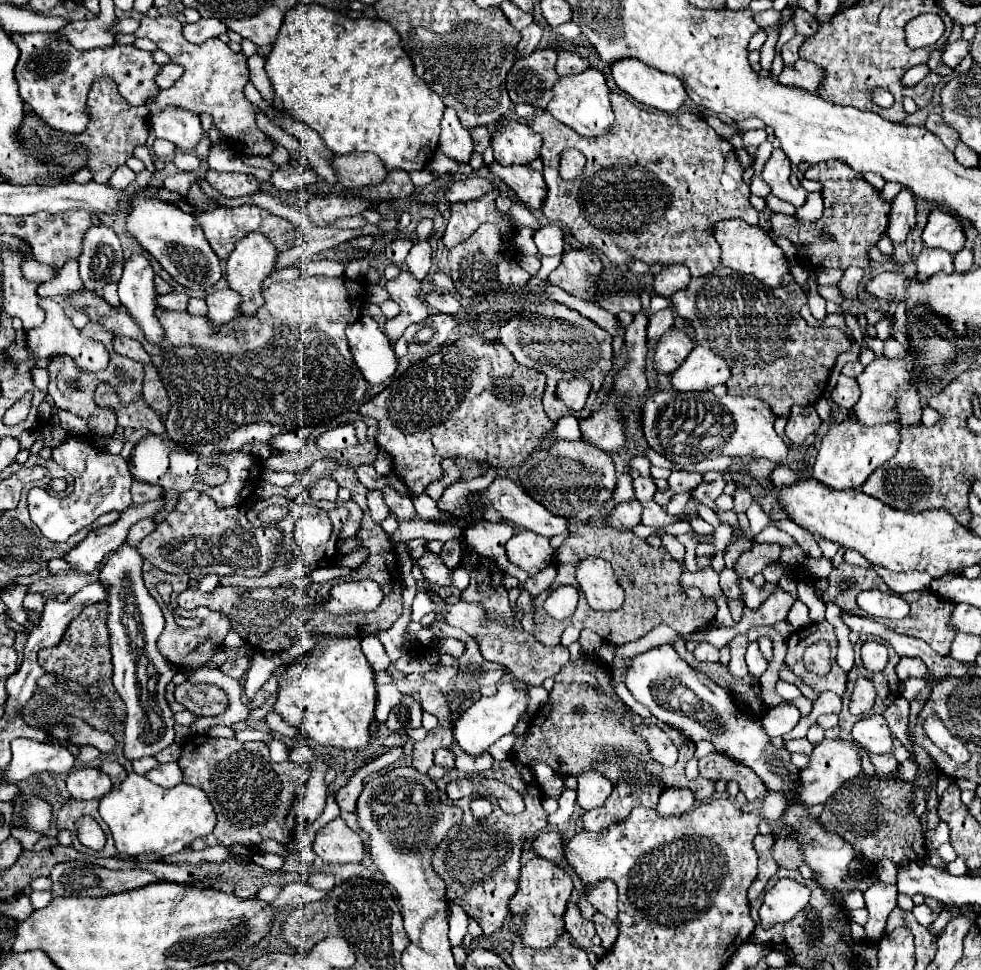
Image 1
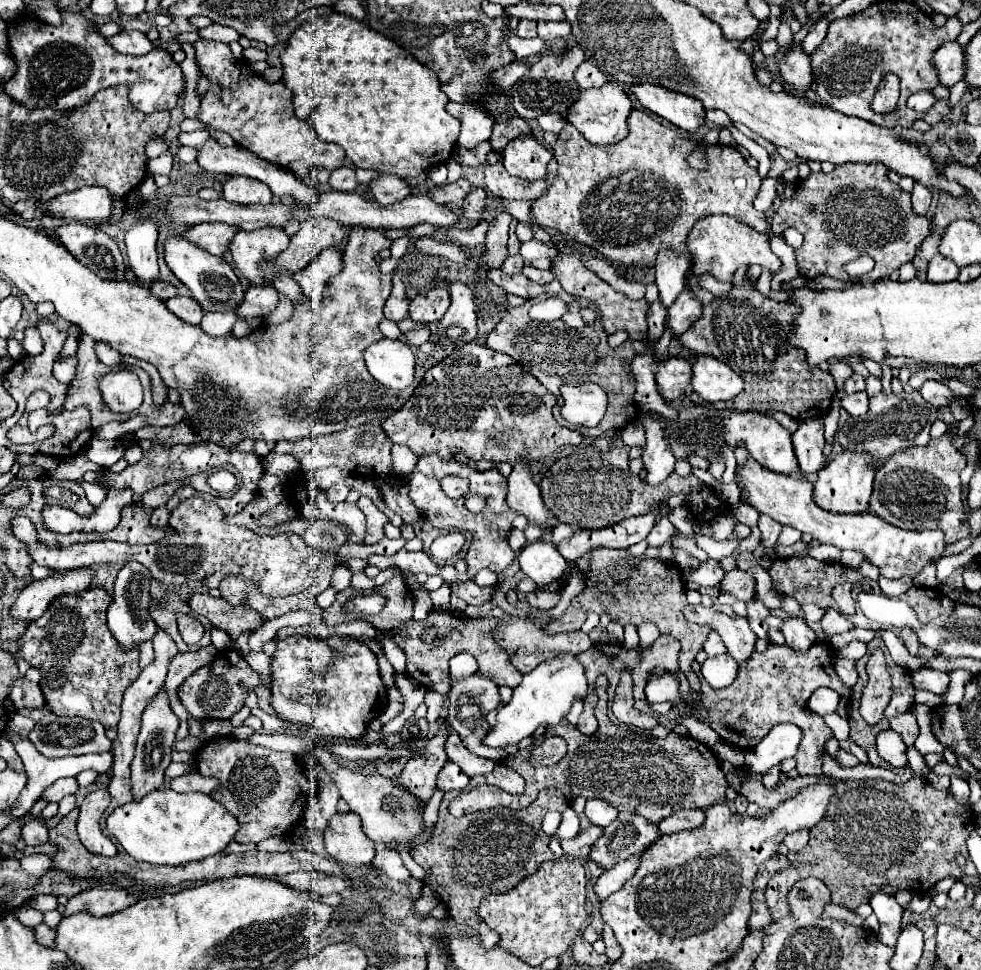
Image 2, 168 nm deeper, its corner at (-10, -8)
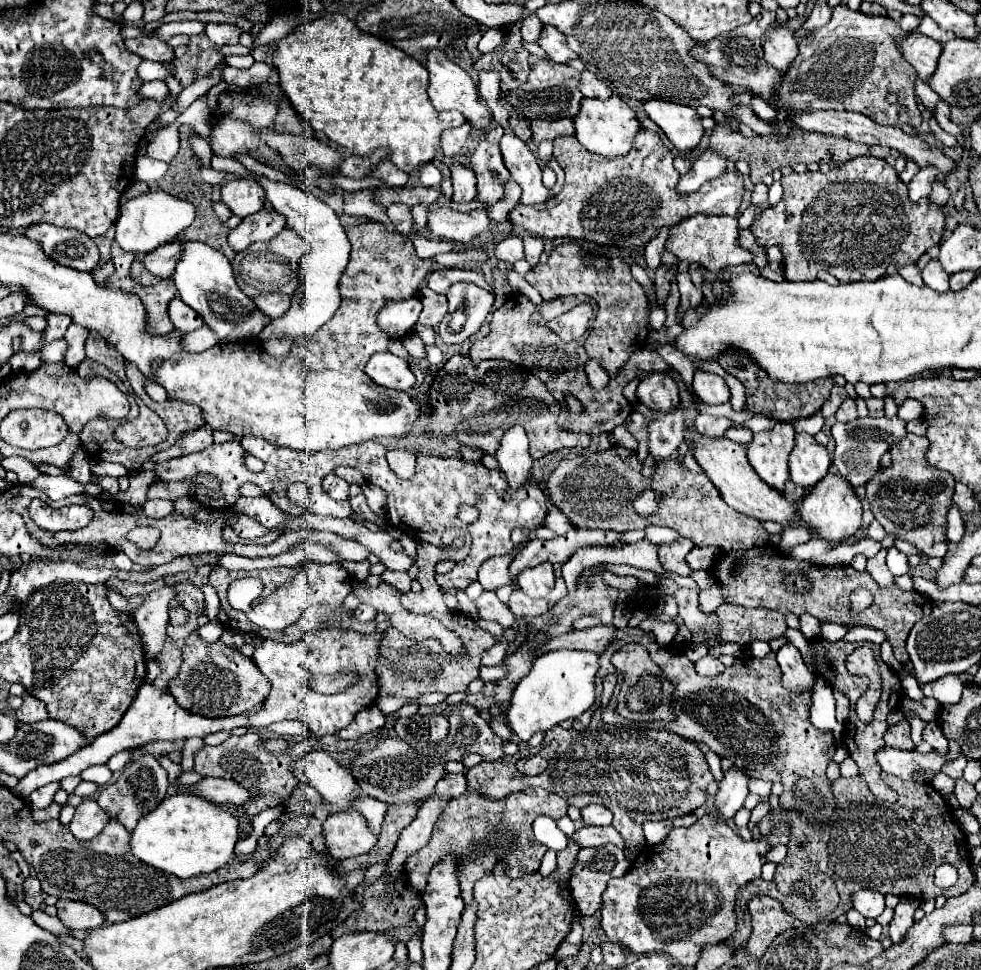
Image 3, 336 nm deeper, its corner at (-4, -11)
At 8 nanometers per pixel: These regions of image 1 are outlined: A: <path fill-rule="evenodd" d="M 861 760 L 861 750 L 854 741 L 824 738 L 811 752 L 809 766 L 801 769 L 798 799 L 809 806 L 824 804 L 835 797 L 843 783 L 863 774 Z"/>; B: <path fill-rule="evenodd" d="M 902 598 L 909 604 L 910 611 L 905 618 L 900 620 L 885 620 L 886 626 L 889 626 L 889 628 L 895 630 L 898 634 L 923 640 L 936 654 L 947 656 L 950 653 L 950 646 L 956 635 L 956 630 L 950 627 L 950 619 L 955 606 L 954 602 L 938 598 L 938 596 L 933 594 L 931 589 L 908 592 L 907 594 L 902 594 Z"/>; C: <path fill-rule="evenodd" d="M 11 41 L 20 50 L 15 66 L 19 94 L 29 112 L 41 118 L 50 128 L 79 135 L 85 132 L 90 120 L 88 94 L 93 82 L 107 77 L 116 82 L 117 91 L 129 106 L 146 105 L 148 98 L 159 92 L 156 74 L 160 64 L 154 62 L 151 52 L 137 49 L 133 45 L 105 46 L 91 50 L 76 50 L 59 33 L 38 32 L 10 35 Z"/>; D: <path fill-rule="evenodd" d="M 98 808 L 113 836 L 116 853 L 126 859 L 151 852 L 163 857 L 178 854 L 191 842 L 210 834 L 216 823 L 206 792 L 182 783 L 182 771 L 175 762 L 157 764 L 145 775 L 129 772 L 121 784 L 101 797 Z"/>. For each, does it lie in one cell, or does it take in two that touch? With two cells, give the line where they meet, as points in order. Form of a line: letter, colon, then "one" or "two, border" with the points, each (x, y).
A: one
B: one
C: one
D: two, border (143, 775), (164, 787), (175, 786), (181, 783)

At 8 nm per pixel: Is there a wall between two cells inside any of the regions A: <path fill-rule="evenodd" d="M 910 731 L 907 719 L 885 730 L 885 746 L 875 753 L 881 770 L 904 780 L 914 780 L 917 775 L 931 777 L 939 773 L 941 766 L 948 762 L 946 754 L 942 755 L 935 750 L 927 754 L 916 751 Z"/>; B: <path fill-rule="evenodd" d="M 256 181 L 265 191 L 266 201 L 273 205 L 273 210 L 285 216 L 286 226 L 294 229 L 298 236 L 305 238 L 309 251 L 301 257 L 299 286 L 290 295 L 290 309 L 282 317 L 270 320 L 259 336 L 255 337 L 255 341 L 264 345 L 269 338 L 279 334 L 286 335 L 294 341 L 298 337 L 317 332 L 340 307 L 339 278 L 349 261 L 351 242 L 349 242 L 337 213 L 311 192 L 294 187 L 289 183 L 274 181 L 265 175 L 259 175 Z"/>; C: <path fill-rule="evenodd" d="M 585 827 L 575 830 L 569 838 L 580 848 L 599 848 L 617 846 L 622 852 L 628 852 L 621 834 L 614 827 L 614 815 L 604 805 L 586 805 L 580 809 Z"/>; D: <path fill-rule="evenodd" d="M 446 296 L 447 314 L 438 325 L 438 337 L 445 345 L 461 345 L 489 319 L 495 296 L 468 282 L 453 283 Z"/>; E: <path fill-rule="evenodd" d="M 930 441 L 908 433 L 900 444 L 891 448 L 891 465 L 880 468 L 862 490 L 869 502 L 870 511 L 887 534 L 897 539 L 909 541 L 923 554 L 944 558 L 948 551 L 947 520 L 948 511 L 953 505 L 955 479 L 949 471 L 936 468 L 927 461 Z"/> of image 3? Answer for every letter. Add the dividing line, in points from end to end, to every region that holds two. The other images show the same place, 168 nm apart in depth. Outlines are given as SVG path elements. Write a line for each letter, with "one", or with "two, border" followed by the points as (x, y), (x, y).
A: two, border (885, 746), (897, 746), (907, 750), (914, 749)
B: one
C: two, border (612, 823), (598, 825), (585, 826)
D: one
E: one

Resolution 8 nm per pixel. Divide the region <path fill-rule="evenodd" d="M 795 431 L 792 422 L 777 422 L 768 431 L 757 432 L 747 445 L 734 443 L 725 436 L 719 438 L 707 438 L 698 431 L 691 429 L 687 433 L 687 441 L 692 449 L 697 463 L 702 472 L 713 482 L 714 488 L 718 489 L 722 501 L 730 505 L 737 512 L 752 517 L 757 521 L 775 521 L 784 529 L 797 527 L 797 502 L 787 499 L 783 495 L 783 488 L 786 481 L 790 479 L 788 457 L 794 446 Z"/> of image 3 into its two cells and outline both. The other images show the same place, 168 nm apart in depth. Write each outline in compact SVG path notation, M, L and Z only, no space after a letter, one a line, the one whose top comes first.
M777 422L772 429L755 433L746 446L751 468L779 491L790 479L788 457L793 450L795 433L792 422Z
M694 429L688 431L687 441L702 472L705 472L705 475L713 482L714 488L718 489L722 501L725 501L727 505L757 521L775 521L784 529L797 527L798 501L787 499L783 495L783 490L779 491L770 487L757 475L757 472L754 472L747 458L747 445L734 443L725 436L707 438Z

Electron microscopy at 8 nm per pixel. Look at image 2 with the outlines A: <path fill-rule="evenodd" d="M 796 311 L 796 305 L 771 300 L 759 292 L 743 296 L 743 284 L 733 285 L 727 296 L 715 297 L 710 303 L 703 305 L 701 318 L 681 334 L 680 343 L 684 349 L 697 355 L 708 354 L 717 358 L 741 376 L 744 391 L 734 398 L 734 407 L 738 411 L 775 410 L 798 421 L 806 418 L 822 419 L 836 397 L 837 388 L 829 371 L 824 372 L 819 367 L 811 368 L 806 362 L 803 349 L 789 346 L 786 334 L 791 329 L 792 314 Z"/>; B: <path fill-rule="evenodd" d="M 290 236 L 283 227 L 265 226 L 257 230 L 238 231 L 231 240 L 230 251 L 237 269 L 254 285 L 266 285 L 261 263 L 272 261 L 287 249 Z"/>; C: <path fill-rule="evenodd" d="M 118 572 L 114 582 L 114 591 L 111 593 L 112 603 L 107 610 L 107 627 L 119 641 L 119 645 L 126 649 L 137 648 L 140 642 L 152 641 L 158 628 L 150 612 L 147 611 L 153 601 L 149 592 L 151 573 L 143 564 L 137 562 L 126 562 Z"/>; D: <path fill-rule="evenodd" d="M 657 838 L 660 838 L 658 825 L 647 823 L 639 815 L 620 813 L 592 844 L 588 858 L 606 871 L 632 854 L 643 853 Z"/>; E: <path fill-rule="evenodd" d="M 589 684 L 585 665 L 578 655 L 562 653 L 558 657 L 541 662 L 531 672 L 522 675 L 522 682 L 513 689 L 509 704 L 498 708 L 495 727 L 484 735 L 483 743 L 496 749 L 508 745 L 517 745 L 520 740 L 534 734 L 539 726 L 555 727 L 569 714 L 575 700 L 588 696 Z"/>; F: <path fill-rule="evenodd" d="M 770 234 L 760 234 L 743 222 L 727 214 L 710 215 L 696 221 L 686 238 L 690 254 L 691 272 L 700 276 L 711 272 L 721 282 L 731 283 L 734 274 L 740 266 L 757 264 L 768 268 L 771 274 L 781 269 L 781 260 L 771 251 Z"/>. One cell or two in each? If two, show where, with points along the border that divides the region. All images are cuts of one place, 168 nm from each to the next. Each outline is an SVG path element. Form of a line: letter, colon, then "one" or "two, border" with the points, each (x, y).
A: one
B: one
C: one
D: one
E: one
F: one

